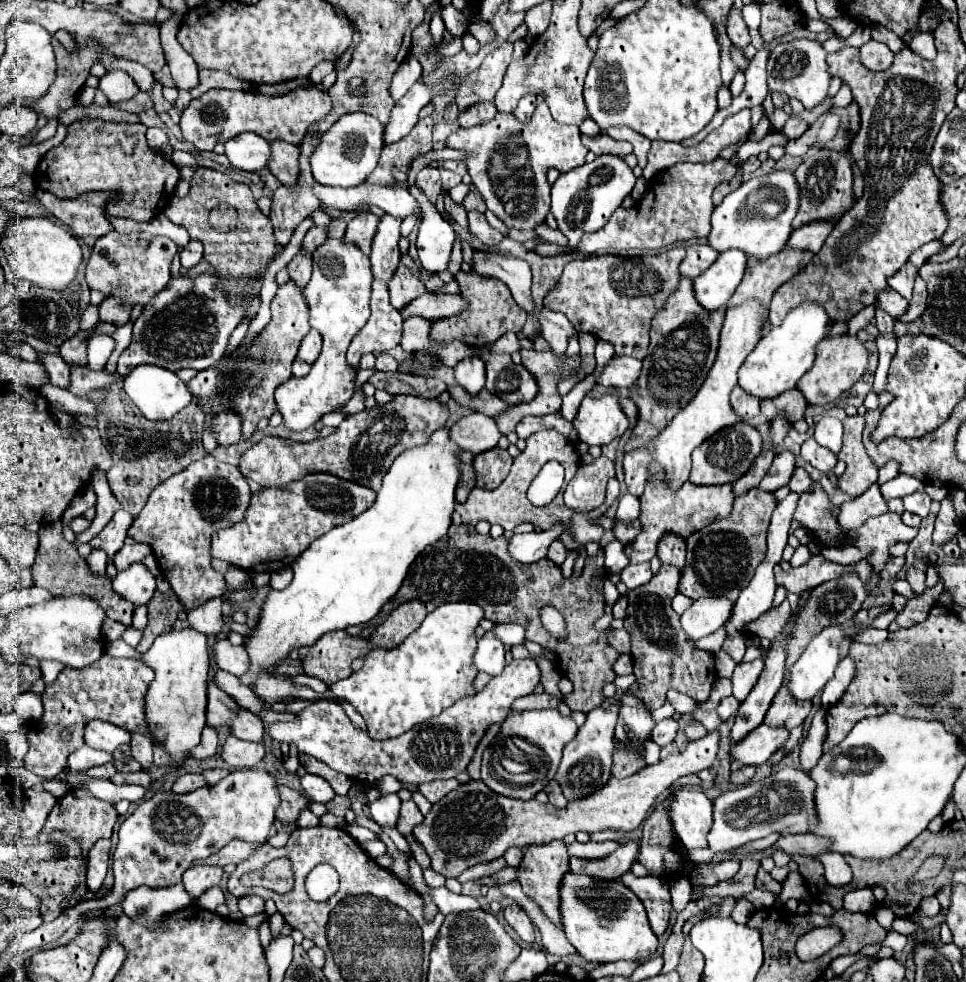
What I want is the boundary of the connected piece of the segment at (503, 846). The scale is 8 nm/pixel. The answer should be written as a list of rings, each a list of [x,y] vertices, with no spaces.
[[[707,733],[703,739],[691,741],[683,753],[669,755],[657,765],[647,765],[643,771],[637,771],[627,779],[611,777],[607,781],[607,787],[601,787],[587,799],[569,801],[565,809],[557,809],[551,803],[539,803],[535,799],[519,801],[495,795],[483,781],[469,781],[435,803],[425,819],[413,829],[413,837],[431,857],[431,869],[435,873],[441,873],[443,877],[457,877],[471,865],[489,863],[503,857],[509,847],[525,849],[531,845],[543,845],[555,839],[563,839],[567,833],[579,831],[633,831],[643,823],[647,809],[655,803],[655,799],[677,779],[709,769],[717,757],[717,749],[719,733]]]

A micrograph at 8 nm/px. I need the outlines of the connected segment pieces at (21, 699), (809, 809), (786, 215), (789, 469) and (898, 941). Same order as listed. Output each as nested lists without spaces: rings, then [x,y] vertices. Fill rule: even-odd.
[[[27,691],[15,699],[15,713],[19,713],[23,719],[39,719],[41,711],[43,711],[43,705],[37,693]]]
[[[779,769],[777,773],[769,775],[767,779],[761,779],[757,783],[749,783],[749,785],[741,785],[739,789],[731,789],[721,793],[715,801],[713,801],[713,827],[707,835],[707,849],[699,849],[699,851],[689,851],[689,857],[695,863],[701,863],[705,859],[711,859],[715,853],[719,851],[731,851],[737,847],[743,847],[749,841],[767,837],[771,833],[781,833],[781,835],[795,835],[795,833],[807,833],[809,825],[815,823],[815,803],[813,803],[813,791],[815,791],[815,783],[807,777],[805,771],[801,769]]]
[[[775,171],[775,173],[769,173],[765,177],[759,177],[759,179],[751,179],[747,183],[743,183],[739,189],[735,189],[733,193],[729,193],[723,203],[719,207],[715,207],[713,215],[711,215],[711,233],[707,235],[707,243],[717,251],[717,253],[723,253],[727,249],[739,249],[743,253],[747,253],[747,257],[755,257],[755,259],[767,259],[769,255],[775,255],[779,253],[789,235],[791,235],[791,221],[793,217],[797,215],[797,209],[799,209],[799,187],[795,183],[795,177],[791,171]],[[763,185],[769,185],[769,187],[777,187],[783,195],[785,195],[785,209],[769,219],[769,217],[761,217],[761,215],[749,215],[749,217],[743,217],[741,211],[745,211],[745,201],[747,197],[757,191],[757,187],[763,187]]]
[[[791,451],[777,453],[775,461],[773,461],[773,467],[763,477],[759,489],[763,489],[763,491],[777,491],[779,487],[789,483],[793,471],[795,471],[795,455]]]
[[[891,930],[882,944],[891,947],[893,951],[903,951],[903,947],[907,945],[907,939],[905,939],[905,935]]]

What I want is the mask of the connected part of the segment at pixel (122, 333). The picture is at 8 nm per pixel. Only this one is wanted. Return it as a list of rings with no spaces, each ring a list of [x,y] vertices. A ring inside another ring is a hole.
[[[131,320],[128,321],[124,326],[119,327],[116,332],[112,335],[116,342],[116,346],[111,356],[109,357],[109,361],[107,361],[107,371],[115,371],[117,369],[117,361],[121,355],[121,353],[130,345],[132,338],[132,328],[133,322]]]

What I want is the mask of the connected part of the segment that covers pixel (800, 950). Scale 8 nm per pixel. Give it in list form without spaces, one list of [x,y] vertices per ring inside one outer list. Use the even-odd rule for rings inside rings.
[[[835,925],[815,927],[798,939],[795,953],[800,960],[808,961],[808,957],[820,957],[830,951],[841,939],[843,933]]]

